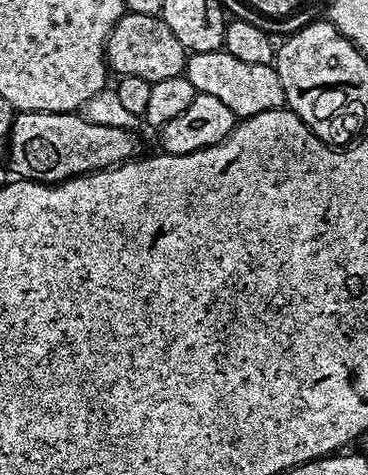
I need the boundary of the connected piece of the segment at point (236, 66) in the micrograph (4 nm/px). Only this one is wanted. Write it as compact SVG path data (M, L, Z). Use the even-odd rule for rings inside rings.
M222 49L209 53L188 54L185 74L189 81L193 81L196 93L221 97L221 102L228 109L233 109L236 120L239 121L253 117L257 113L278 111L287 102L285 89L281 89L281 77L277 77L272 64L252 65Z

